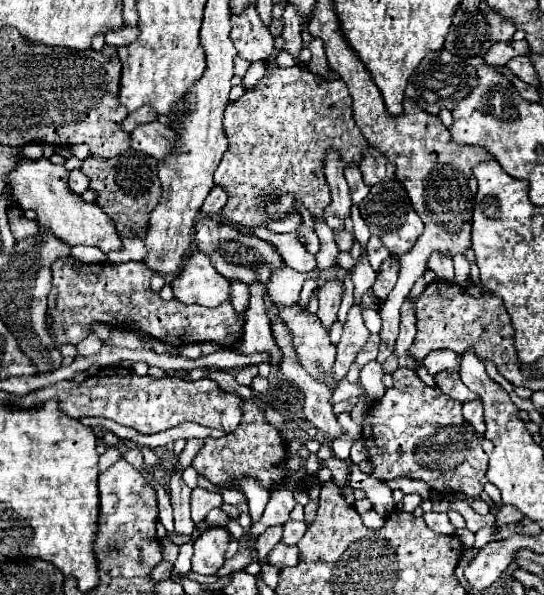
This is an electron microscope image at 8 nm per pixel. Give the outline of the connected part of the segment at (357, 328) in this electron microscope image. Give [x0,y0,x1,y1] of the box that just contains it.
[334,308,370,380]

